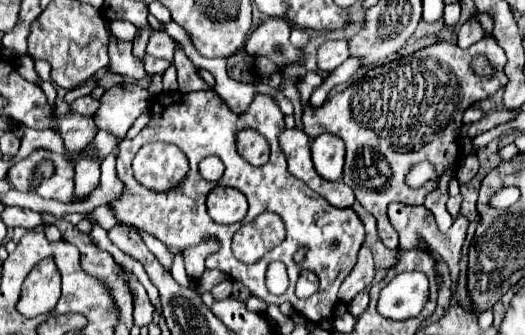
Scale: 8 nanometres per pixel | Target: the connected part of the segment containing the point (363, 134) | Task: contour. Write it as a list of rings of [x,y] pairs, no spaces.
[[[487,35],[483,41],[471,45],[469,49],[461,49],[449,41],[437,41],[435,45],[419,49],[413,55],[399,57],[391,63],[385,63],[381,67],[367,71],[367,75],[363,75],[357,83],[353,83],[345,91],[337,93],[329,101],[325,101],[321,107],[313,109],[313,119],[317,123],[315,125],[317,131],[311,131],[309,137],[317,137],[317,133],[321,131],[321,133],[333,133],[345,141],[347,159],[345,159],[343,181],[355,191],[357,201],[377,219],[379,237],[385,243],[385,247],[389,247],[389,249],[399,249],[399,235],[389,223],[389,217],[385,213],[387,205],[391,201],[399,201],[405,205],[423,205],[425,197],[437,189],[437,183],[427,183],[421,189],[409,189],[405,185],[405,173],[417,161],[431,161],[435,165],[437,175],[455,167],[459,161],[457,139],[459,139],[459,129],[463,125],[463,121],[461,121],[463,113],[475,101],[487,99],[497,89],[507,85],[507,75],[503,71],[497,73],[497,77],[491,77],[489,81],[481,81],[481,77],[473,77],[473,73],[469,73],[469,57],[473,57],[473,53],[485,53],[493,61],[493,65],[497,65],[497,69],[503,69],[507,63],[505,51],[497,45],[497,41],[493,41],[491,35]]]

